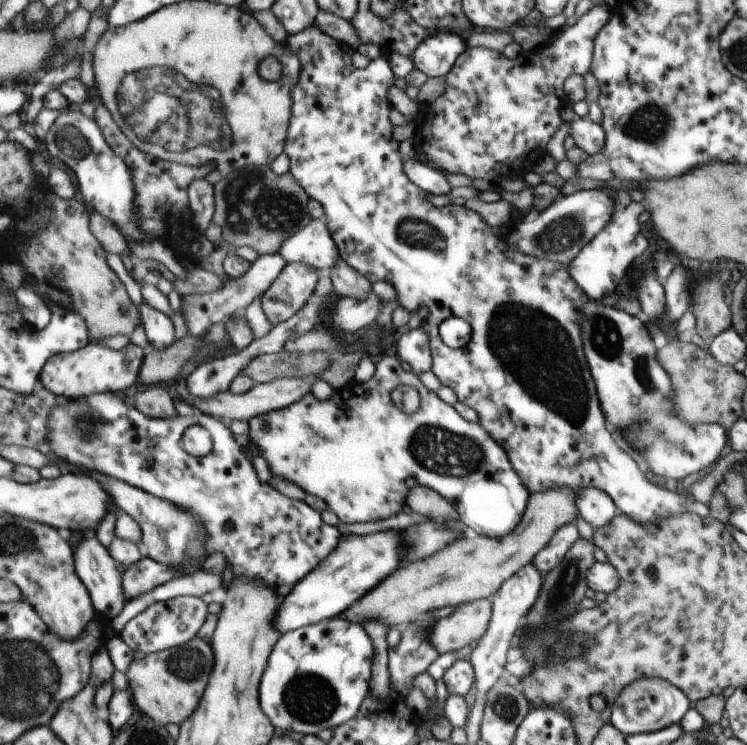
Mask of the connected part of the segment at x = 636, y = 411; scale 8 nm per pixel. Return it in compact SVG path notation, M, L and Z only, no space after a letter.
M591 300L584 303L581 312L580 331L585 338L585 356L589 356L588 368L595 381L596 395L601 398L601 408L605 408L605 416L613 430L645 462L645 468L655 476L667 480L681 480L713 464L719 458L723 446L727 444L727 434L717 423L685 423L676 415L672 379L655 356L657 350L653 345L653 336L645 324L624 311L602 306Z

